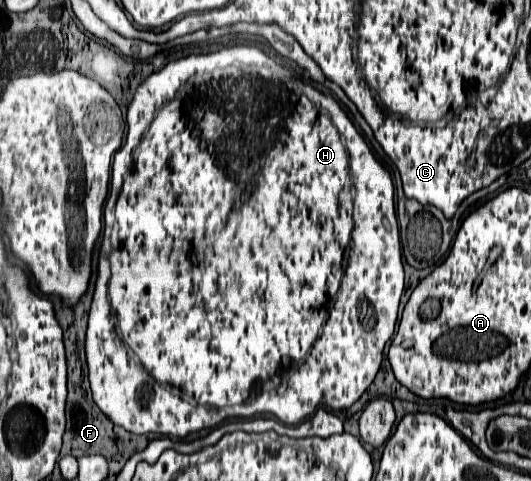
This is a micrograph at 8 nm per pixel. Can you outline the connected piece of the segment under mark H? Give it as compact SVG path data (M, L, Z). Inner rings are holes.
M237 45L233 48L223 48L213 54L189 56L177 62L169 62L161 72L151 74L137 88L133 102L129 104L127 136L121 150L117 150L113 158L111 188L103 210L105 228L99 248L97 284L89 312L85 350L95 404L101 408L103 414L107 414L107 418L111 418L115 424L123 426L133 434L155 432L163 436L183 438L189 432L213 428L229 416L255 414L273 414L285 424L299 424L303 418L311 416L321 406L331 410L343 410L355 404L361 398L361 394L369 388L381 366L383 348L393 336L397 310L403 294L400 231L393 206L391 176L375 160L361 134L355 130L347 114L333 98L323 96L311 86L305 86L301 80L295 80L289 72L281 72L281 68L283 66L277 66L275 60L269 58L256 45ZM309 214L311 218L315 218L315 222L305 220ZM109 266L113 274L111 278ZM118 326L121 328L121 336L117 334Z

